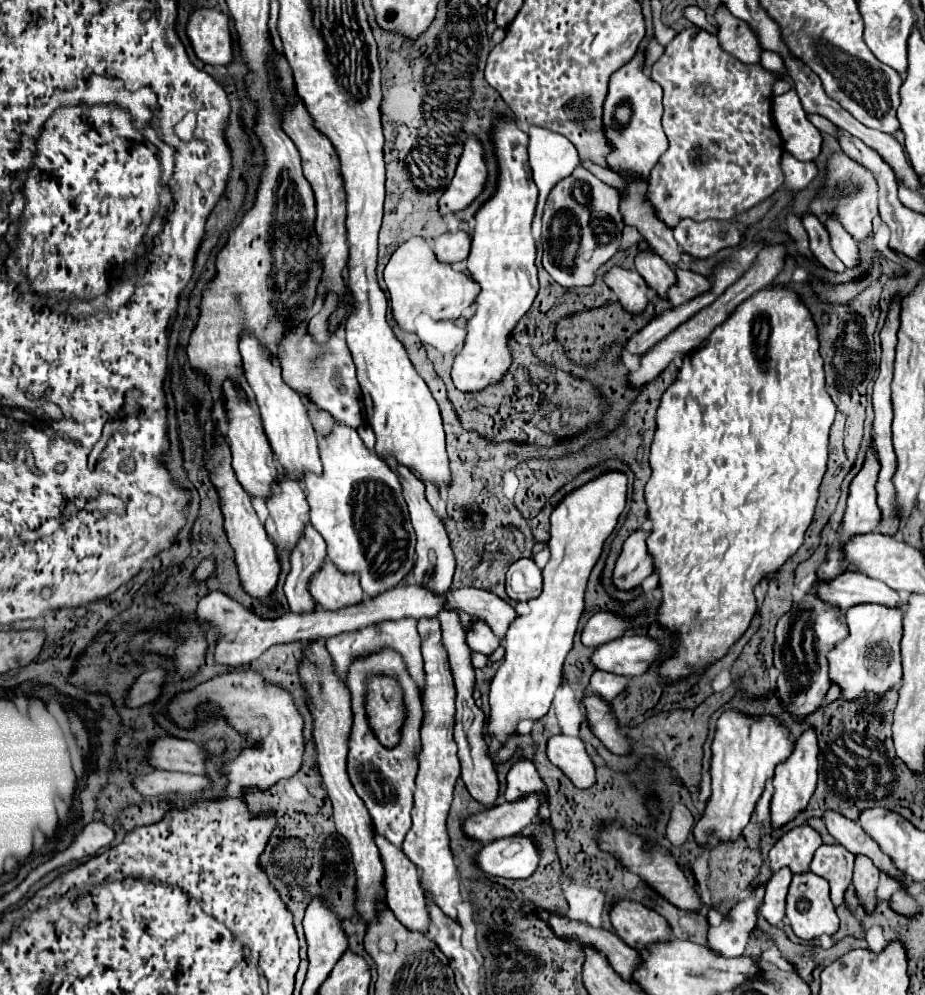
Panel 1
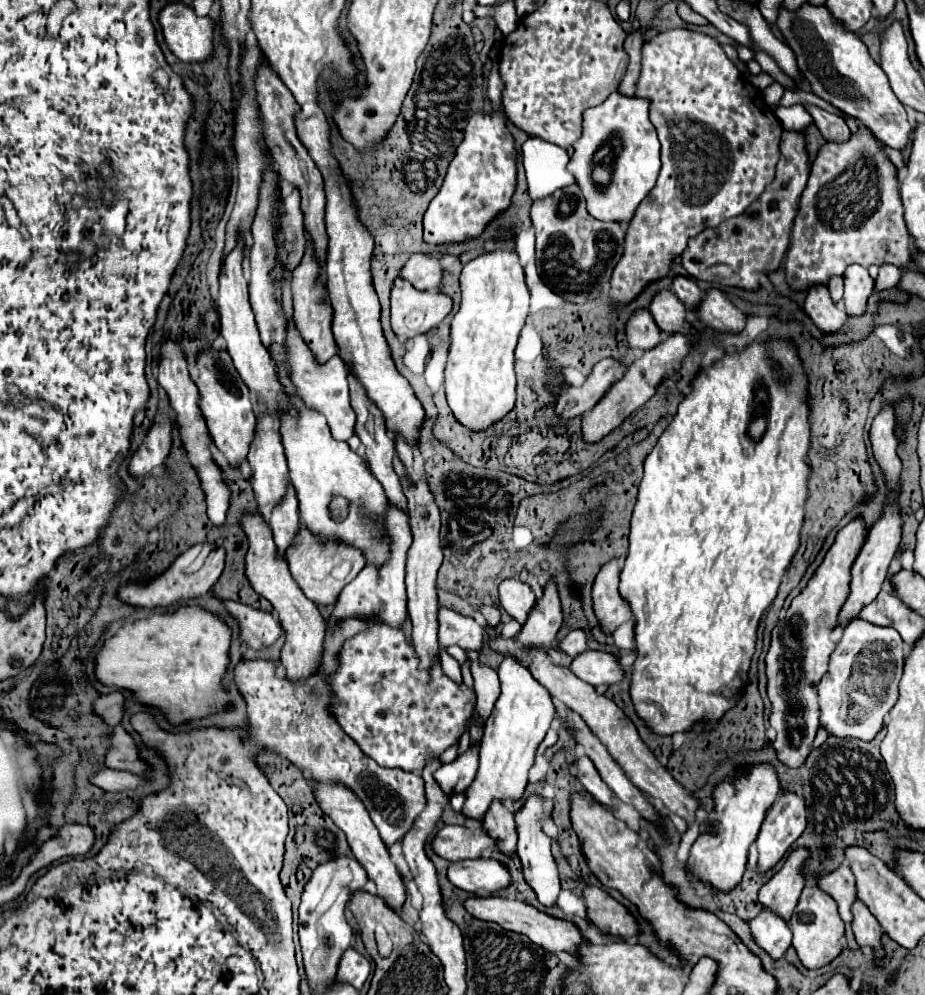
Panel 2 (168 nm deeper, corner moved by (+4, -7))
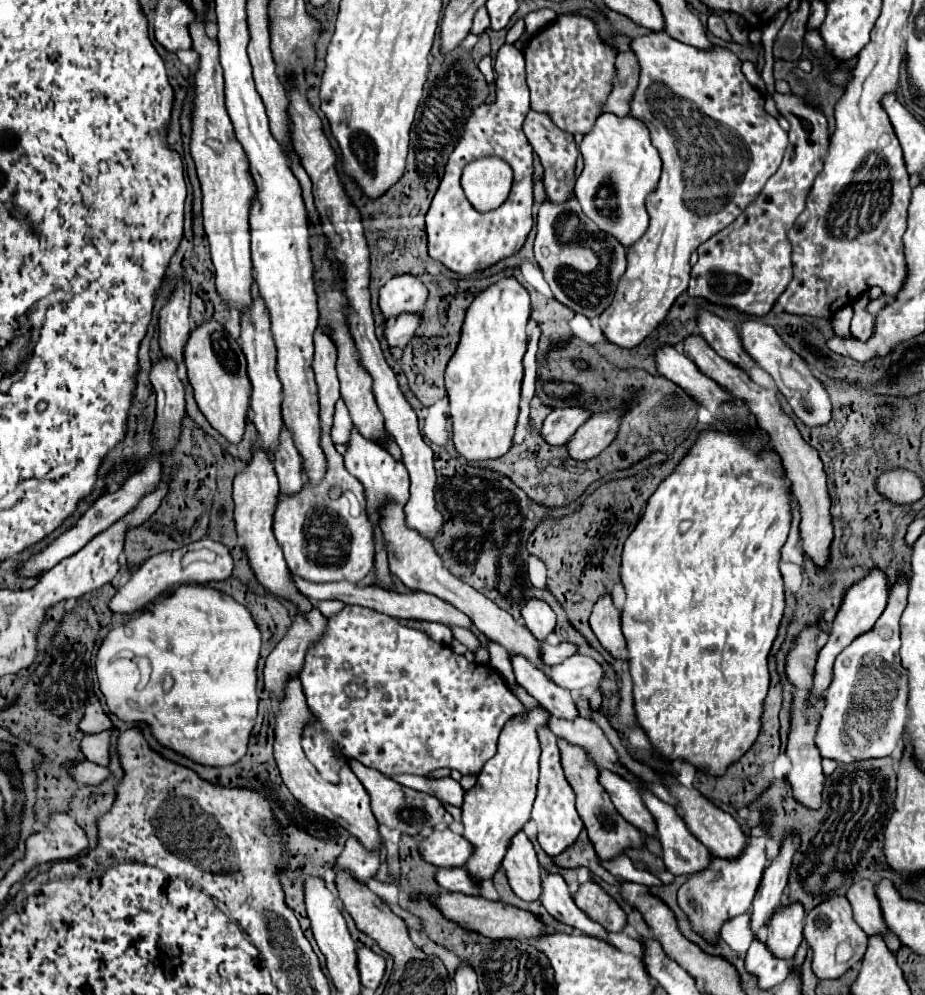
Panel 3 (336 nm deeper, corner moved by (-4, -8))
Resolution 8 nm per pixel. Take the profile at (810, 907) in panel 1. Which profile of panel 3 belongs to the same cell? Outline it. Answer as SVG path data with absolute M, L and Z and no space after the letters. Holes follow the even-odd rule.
M832 897L824 903L820 903L818 907L814 907L808 915L806 915L806 925L804 925L804 937L808 941L808 945L814 951L814 959L812 959L812 969L816 973L818 979L838 979L842 977L848 969L852 969L858 961L862 961L866 949L868 949L868 935L858 927L858 923L852 917L852 907L850 901L846 897ZM844 939L850 939L856 955L848 961L848 963L836 963L834 959L834 951L836 945Z

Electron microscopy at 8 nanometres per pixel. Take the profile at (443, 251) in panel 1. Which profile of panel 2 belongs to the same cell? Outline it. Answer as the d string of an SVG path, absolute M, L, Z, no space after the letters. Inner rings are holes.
M412 254L400 272L402 278L412 282L420 290L438 290L442 274L444 272L440 258L430 254Z

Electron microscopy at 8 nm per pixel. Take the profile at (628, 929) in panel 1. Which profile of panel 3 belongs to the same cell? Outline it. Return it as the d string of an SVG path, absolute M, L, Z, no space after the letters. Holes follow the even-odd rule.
M598 883L580 885L572 899L592 921L600 923L606 931L622 931L626 923L626 913Z

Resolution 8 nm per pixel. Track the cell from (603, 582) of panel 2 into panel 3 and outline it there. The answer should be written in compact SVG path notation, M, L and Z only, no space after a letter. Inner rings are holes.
M602 597L590 615L590 625L594 635L598 637L600 645L614 657L614 659L626 659L626 639L620 629L620 613L612 603L612 597Z

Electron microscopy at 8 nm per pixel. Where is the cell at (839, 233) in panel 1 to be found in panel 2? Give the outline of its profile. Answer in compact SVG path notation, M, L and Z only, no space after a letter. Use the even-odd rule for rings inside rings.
M848 266L844 272L844 302L848 314L862 314L866 310L866 300L874 290L874 278L864 266Z

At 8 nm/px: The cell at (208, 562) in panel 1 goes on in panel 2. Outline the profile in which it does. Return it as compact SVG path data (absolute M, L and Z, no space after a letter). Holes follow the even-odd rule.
M216 548L210 552L210 556L206 558L204 566L198 572L192 574L184 574L182 572L182 564L180 558L156 580L152 580L150 584L126 584L118 590L118 598L132 604L132 606L142 606L142 608L156 608L156 606L168 606L168 604L178 604L182 600L190 600L190 598L200 598L204 596L220 578L222 570L224 570L224 548Z

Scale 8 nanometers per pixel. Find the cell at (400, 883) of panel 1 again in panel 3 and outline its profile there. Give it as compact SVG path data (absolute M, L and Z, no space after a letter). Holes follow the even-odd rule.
M292 675L286 685L284 685L284 699L278 705L278 713L276 713L276 725L274 725L274 759L276 765L280 769L282 781L286 783L286 787L290 789L290 793L310 811L338 823L340 827L344 827L346 831L350 831L354 837L358 837L358 841L366 847L366 849L374 849L382 839L380 839L380 831L378 831L378 823L376 817L372 815L370 809L370 799L366 789L362 787L362 783L356 779L356 775L352 773L352 769L348 765L342 767L340 771L340 783L328 783L318 771L316 767L306 759L302 747L300 747L300 735L304 731L304 725L312 719L312 713L304 701L304 693L300 687L300 679L296 675Z

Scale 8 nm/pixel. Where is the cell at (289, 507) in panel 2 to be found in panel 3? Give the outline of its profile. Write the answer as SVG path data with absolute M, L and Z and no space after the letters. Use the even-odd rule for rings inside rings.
M282 427L280 431L280 447L276 447L274 467L276 467L282 495L300 491L304 483L300 473L300 453L296 451L296 445L292 443L292 431L288 431L288 427Z

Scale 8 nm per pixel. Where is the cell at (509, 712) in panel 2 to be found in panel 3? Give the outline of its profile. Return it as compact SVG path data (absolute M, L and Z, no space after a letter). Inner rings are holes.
M542 707L528 711L526 719L514 717L506 723L498 739L496 755L484 765L482 773L478 775L476 785L464 795L462 803L462 837L472 843L474 851L466 861L468 875L482 885L482 881L492 879L494 873L502 867L504 851L508 851L508 843L512 843L512 835L524 827L530 819L532 803L536 797L536 783L538 783L538 757L540 757L540 743L536 737L536 729L548 725L550 713Z

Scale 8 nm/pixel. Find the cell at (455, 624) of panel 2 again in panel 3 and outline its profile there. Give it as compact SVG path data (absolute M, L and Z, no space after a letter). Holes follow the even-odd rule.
M292 575L292 579L296 579L296 587L300 587L302 595L308 595L308 599L312 601L322 601L322 599L338 599L346 605L362 605L368 609L374 609L378 613L390 615L390 617L398 617L398 619L420 619L420 621L436 621L436 623L444 623L444 625L460 625L460 627L470 627L470 619L460 613L456 607L444 603L442 599L436 599L434 595L428 593L396 593L396 591L388 591L382 587L362 587L362 585L354 585L354 583L344 583L344 581L336 581L336 583L310 583L306 579L298 579L298 575Z

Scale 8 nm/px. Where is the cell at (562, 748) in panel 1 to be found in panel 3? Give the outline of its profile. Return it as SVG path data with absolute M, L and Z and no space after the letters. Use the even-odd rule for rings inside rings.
M602 769L600 783L606 789L606 793L610 795L612 803L616 805L620 815L628 823L632 823L634 827L638 827L646 835L656 835L656 821L652 819L650 811L644 807L644 801L640 799L638 789L630 781L614 775L608 769Z

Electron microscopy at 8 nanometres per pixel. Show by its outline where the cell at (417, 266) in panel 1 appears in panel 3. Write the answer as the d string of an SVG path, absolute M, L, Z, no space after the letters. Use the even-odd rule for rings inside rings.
M404 313L394 323L386 323L384 337L386 337L386 341L388 341L390 347L404 349L406 343L414 337L414 333L416 333L418 327L420 327L420 315Z

